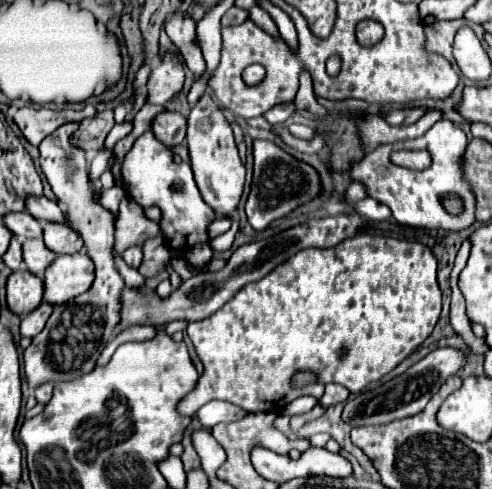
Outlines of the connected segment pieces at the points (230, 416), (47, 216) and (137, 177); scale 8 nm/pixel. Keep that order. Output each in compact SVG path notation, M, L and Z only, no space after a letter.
M211 400L205 406L199 408L197 418L201 420L203 426L213 428L219 422L235 422L239 418L245 418L249 412L239 410L239 406L231 404L231 402L223 402L223 400Z
M45 196L27 198L27 210L37 220L49 220L49 222L65 222L67 220L67 214L57 206L57 202L49 200Z
M151 130L141 134L133 148L125 154L121 164L121 178L125 192L143 208L159 206L163 212L161 228L167 236L167 244L175 250L189 250L199 242L209 242L207 238L207 226L217 218L211 206L207 206L199 194L199 188L195 186L191 166L181 162L177 164L173 160L171 148L163 146Z

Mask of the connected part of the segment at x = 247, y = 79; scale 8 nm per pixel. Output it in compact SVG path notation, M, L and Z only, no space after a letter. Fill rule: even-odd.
M259 64L248 66L243 72L243 80L247 85L255 85L265 77L265 69Z

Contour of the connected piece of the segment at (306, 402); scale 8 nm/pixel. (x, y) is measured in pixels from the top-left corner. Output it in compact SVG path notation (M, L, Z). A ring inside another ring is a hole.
M300 396L289 403L283 410L283 415L294 416L309 412L317 404L317 400L312 396Z

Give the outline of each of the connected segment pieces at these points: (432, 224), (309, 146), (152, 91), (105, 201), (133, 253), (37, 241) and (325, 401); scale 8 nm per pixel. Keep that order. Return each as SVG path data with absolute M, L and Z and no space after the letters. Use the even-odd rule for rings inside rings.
M439 120L433 124L433 128L415 140L403 140L397 144L385 144L373 150L371 154L363 156L357 164L351 168L353 180L361 180L367 186L367 194L383 204L387 204L395 216L395 220L401 225L409 227L421 227L443 230L465 230L475 222L475 194L471 192L471 186L463 174L461 158L467 148L467 136L465 132L455 126L451 120ZM403 148L419 148L429 150L433 156L431 168L423 172L407 170L401 166L395 166L391 162L391 154ZM445 192L457 192L465 202L465 212L459 218L449 218L449 214L439 204L441 194Z
M287 128L275 130L275 132L283 138L285 144L289 144L289 146L293 146L295 150L305 152L305 154L315 154L315 152L319 152L319 150L325 146L325 140L321 140L321 138L313 138L313 140L301 140L301 138L295 138Z
M167 54L159 68L149 74L147 80L147 102L149 104L165 104L175 94L179 94L183 86L183 64L173 56Z
M119 186L103 188L101 192L103 192L103 194L101 194L101 204L103 204L103 206L107 206L107 208L111 208L111 210L113 210L113 214L117 216L119 202L121 202L121 198L123 198L123 194L125 194L125 192L123 192Z
M131 246L131 248L127 248L127 250L123 252L123 258L125 258L125 262L127 262L129 266L139 268L139 264L141 264L141 260L143 260L143 250L141 250L141 246Z
M33 238L33 240L23 242L23 260L25 260L25 266L33 274L43 276L43 270L47 270L47 266L55 258L57 258L57 254L47 250L47 246L45 246L45 242L41 238Z
M327 384L327 386L325 386L325 394L321 396L319 404L325 406L325 408L329 408L329 406L333 406L333 402L335 402L335 404L337 404L337 402L345 402L345 398L347 398L347 390L345 390L345 394L341 394L341 398L339 398L339 396L335 396L335 392L333 392L333 384Z

